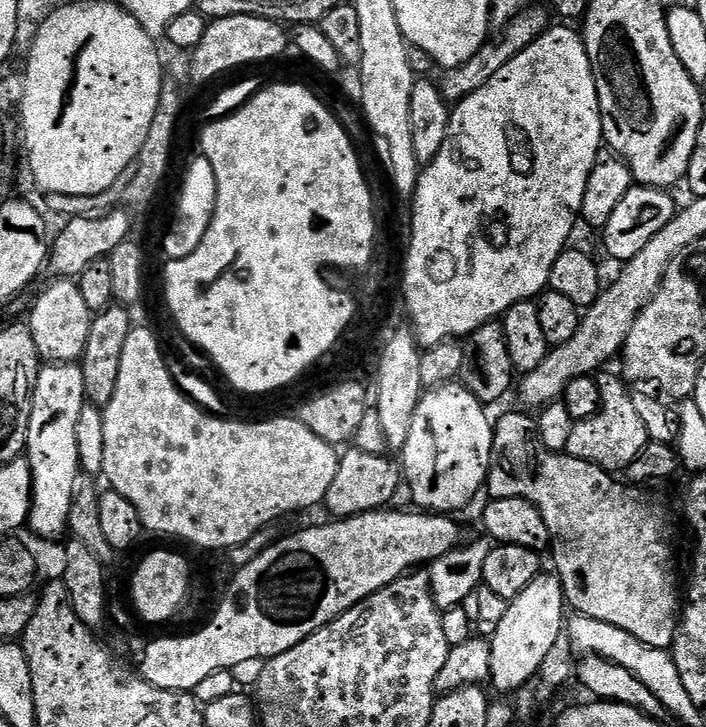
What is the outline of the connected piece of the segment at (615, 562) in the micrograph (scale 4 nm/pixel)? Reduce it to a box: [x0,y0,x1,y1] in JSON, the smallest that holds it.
[486,412,682,649]

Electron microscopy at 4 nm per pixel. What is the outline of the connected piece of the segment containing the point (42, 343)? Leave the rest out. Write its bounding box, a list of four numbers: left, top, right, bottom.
[26,278,94,364]

